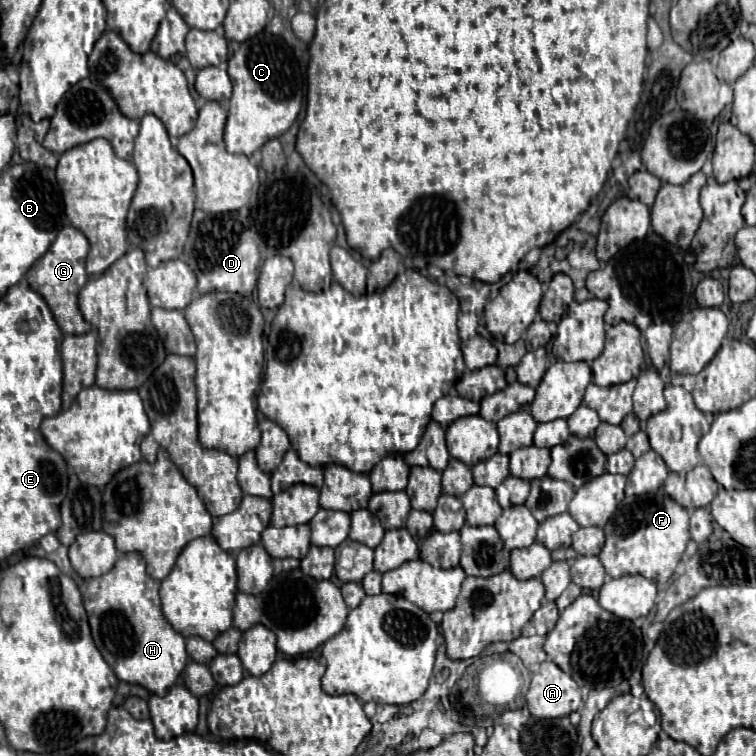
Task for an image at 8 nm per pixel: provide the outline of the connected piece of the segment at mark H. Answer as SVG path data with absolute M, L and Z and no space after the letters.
M138 553L122 555L106 575L90 579L88 591L84 593L84 607L88 611L92 639L100 649L104 661L108 661L108 665L112 667L118 679L140 685L158 697L162 697L168 691L168 687L176 683L178 675L182 673L188 661L188 653L184 647L186 643L184 643L184 637L178 631L174 631L170 623L164 619L160 609L158 583L150 575L146 575L146 563Z

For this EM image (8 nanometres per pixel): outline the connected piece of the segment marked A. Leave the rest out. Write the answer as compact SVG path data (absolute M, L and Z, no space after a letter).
M544 661L532 675L526 705L538 719L556 719L578 711L582 707L582 695L570 675L566 675L556 663Z

